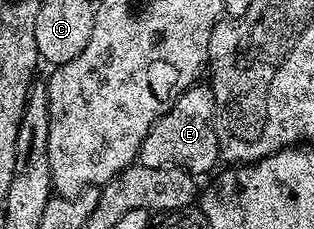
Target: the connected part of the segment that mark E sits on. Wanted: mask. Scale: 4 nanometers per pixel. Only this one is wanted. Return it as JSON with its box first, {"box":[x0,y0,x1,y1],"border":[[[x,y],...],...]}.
{"box":[137,82,220,174],"border":[[[197,82],[180,94],[177,102],[173,102],[170,110],[155,121],[149,134],[145,134],[137,160],[150,168],[183,168],[192,174],[207,172],[215,163],[220,163],[215,133],[215,99],[210,86]]]}

